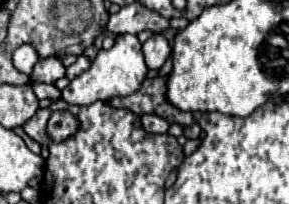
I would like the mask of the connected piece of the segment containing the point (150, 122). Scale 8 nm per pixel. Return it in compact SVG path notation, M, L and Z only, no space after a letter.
M144 114L142 116L142 126L146 132L152 132L152 134L166 134L168 132L168 122L164 118L158 118L156 114Z

